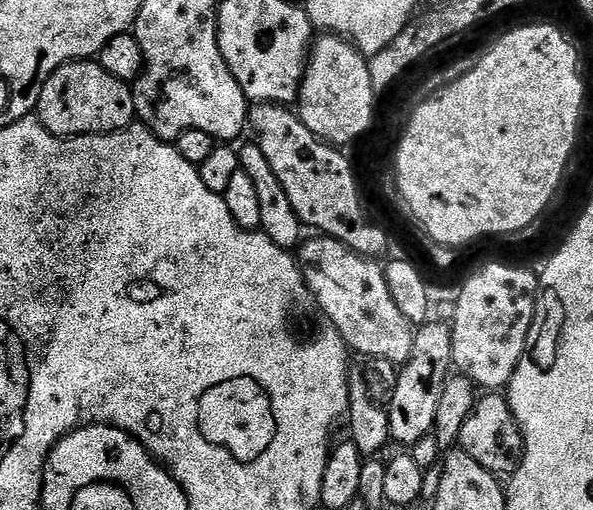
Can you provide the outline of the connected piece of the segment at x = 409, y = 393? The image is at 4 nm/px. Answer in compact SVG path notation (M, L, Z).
M431 319L415 328L412 355L398 369L398 382L386 409L390 420L390 439L398 447L412 447L433 434L440 399L452 373L452 335L449 322Z

